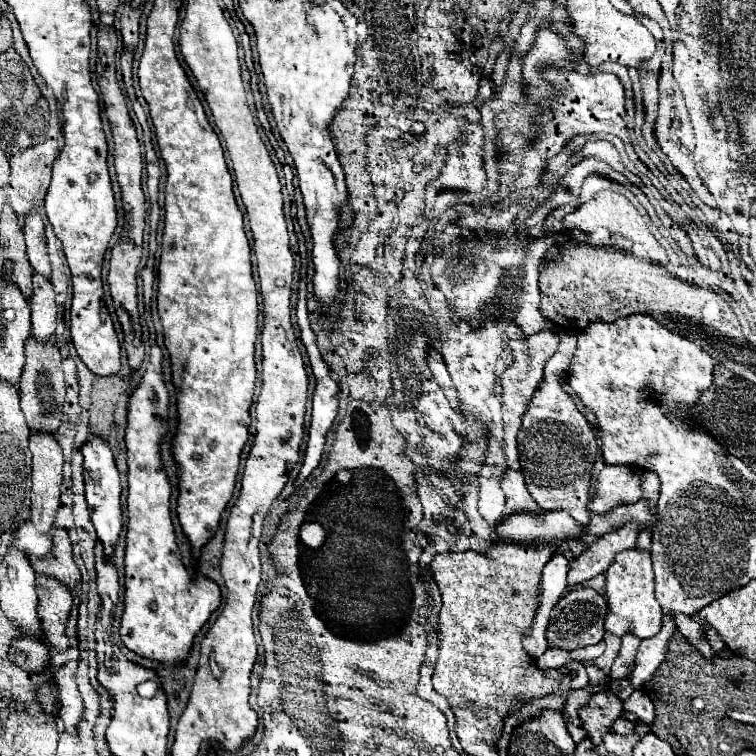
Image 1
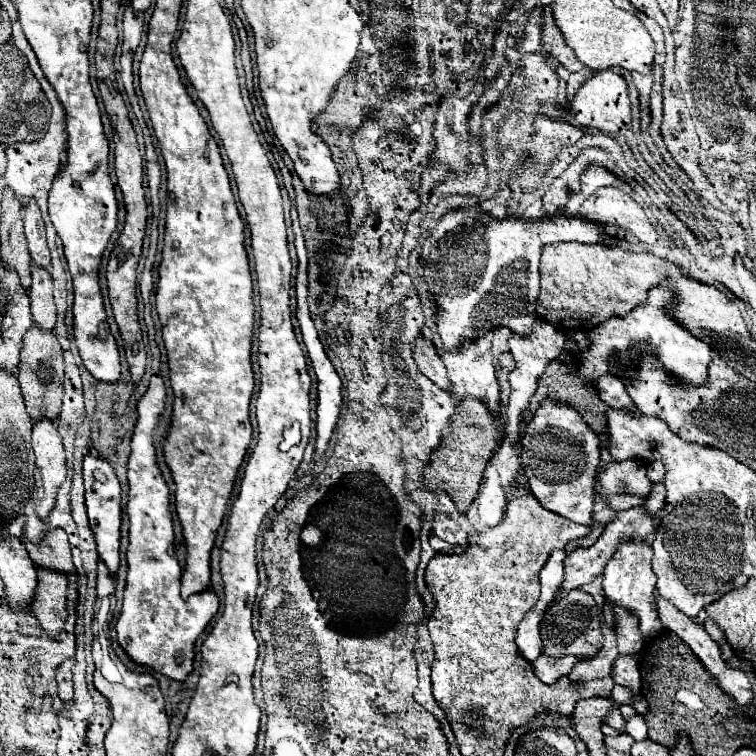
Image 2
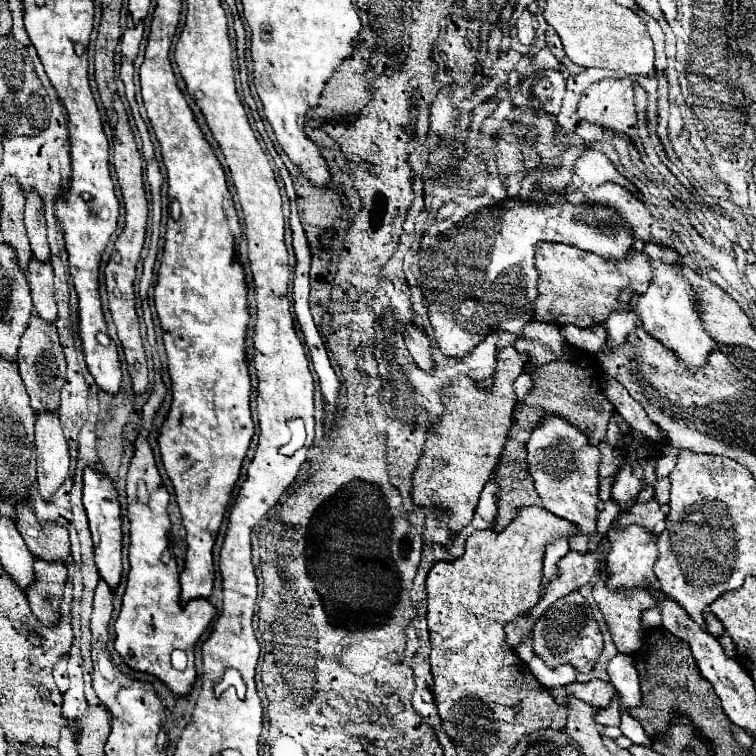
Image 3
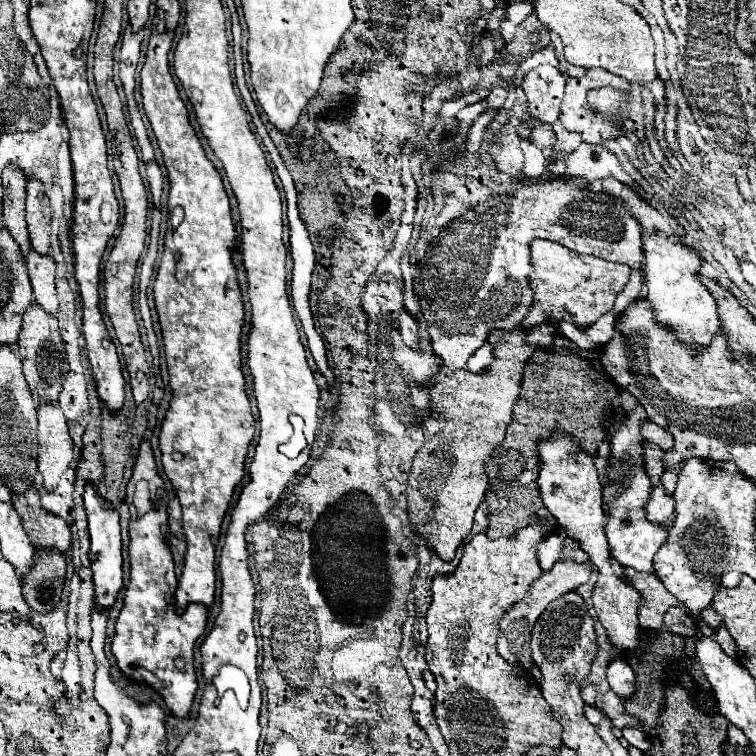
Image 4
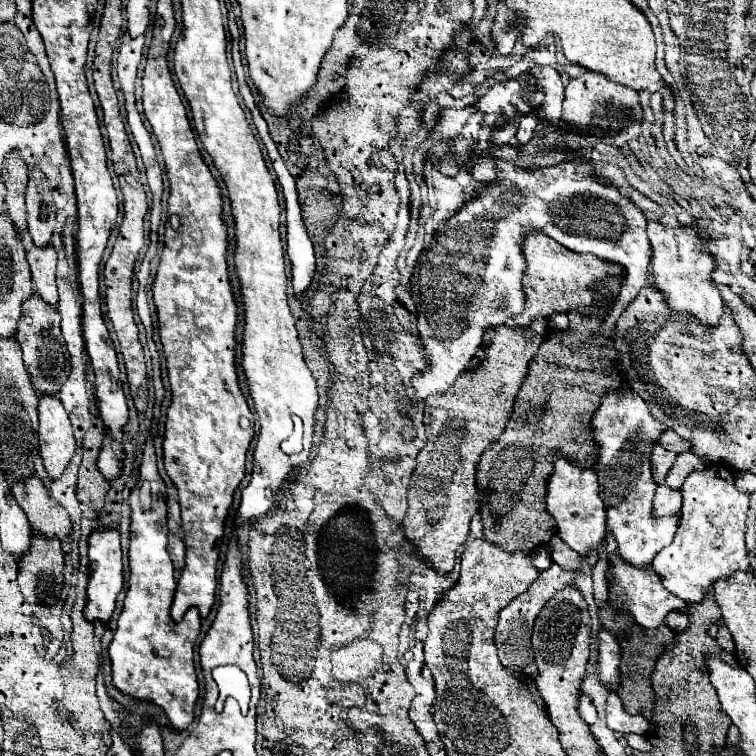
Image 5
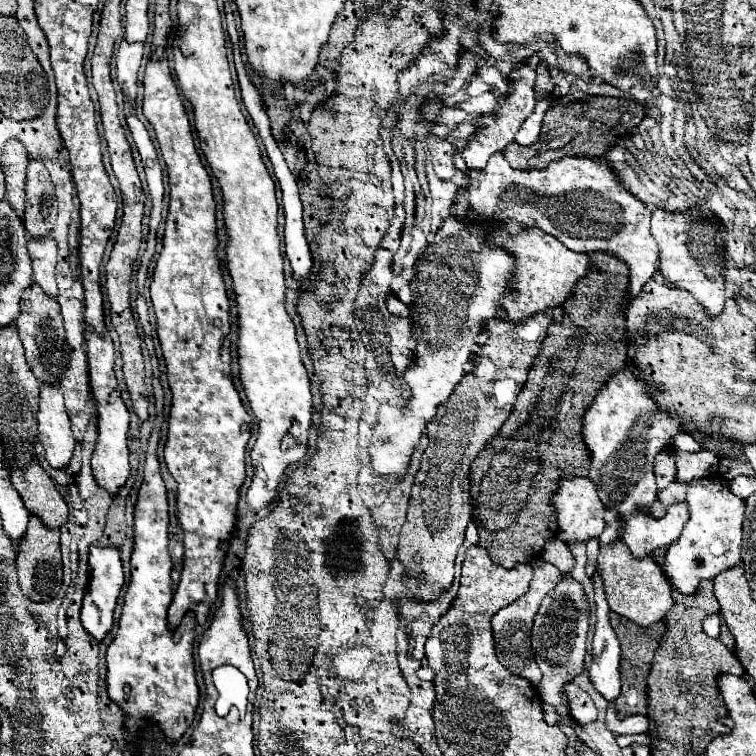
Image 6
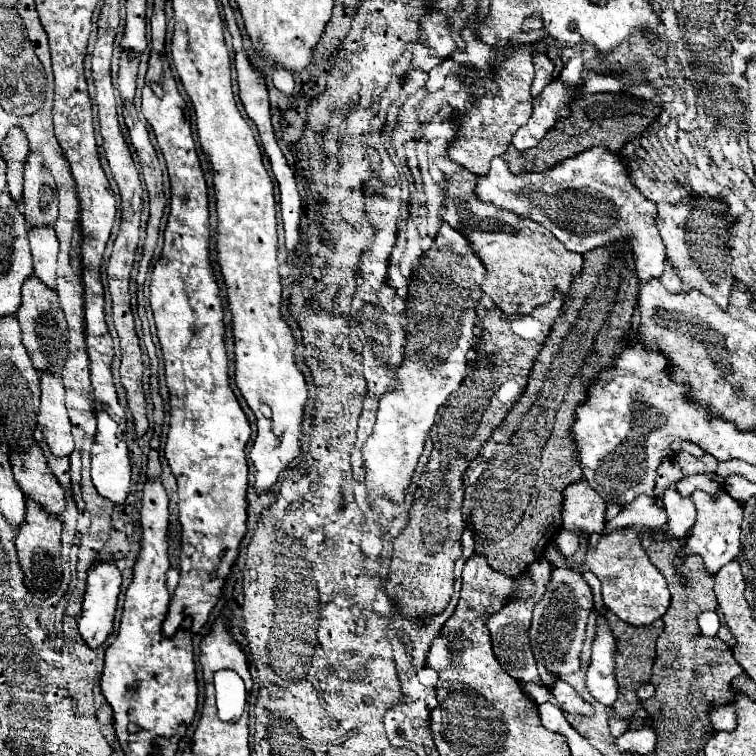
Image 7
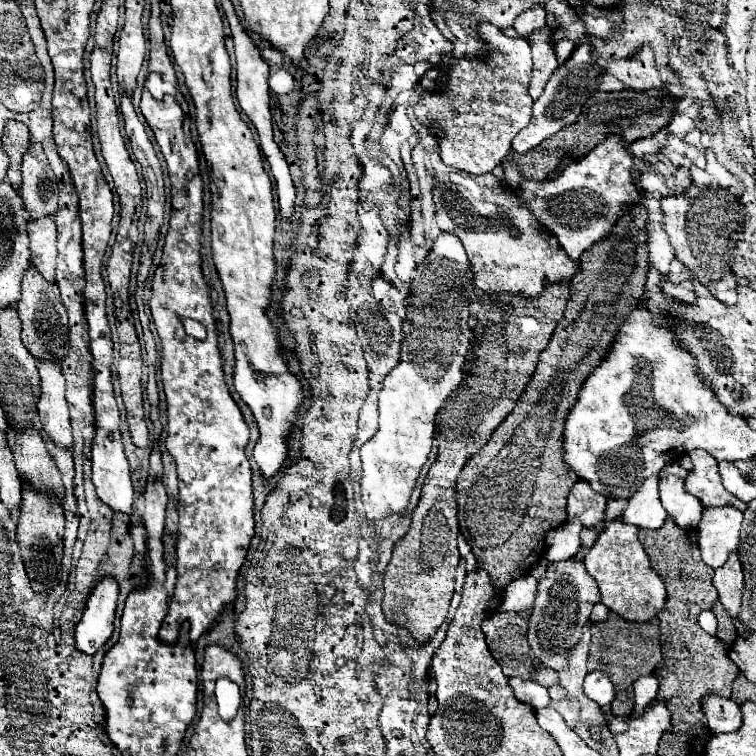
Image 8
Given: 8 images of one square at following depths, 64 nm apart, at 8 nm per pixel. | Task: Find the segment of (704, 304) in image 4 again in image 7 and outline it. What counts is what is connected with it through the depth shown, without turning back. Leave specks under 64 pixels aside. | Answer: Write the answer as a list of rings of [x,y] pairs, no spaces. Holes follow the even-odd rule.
[[[748,186],[750,190],[744,192],[744,206],[734,204],[730,206],[730,202],[726,200],[728,196],[724,194],[716,194],[716,196],[696,196],[690,200],[682,200],[678,204],[670,204],[670,202],[658,202],[658,230],[660,236],[666,244],[666,252],[668,252],[668,260],[672,262],[674,270],[678,272],[678,276],[682,278],[682,282],[690,284],[694,290],[704,292],[706,296],[710,296],[712,300],[718,302],[720,308],[726,308],[732,286],[736,282],[734,274],[732,274],[732,258],[730,258],[730,240],[734,238],[734,226],[740,222],[740,214],[746,214],[748,202],[752,202],[752,190],[754,186]]]

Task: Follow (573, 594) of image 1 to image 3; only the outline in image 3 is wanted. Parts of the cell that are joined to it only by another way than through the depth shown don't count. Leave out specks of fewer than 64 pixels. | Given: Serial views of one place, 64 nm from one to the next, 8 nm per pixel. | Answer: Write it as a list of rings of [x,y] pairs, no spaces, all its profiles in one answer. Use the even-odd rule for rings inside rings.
[[[570,592],[568,596],[556,600],[534,624],[532,630],[534,640],[534,654],[540,656],[546,666],[558,668],[562,664],[574,666],[580,673],[588,673],[600,652],[602,652],[602,636],[598,636],[598,624],[594,620],[594,614],[590,606],[586,604],[584,596],[580,592]]]

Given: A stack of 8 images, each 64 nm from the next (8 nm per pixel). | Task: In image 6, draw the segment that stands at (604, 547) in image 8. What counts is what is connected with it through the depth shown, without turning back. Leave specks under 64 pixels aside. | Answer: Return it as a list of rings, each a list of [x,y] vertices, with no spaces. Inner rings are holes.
[[[622,540],[600,546],[596,572],[604,582],[604,594],[610,610],[636,622],[638,626],[652,626],[654,622],[662,620],[666,612],[674,606],[674,600],[670,596],[670,584],[662,570],[656,566],[656,562],[652,558],[636,558],[626,548],[626,544],[622,544]]]

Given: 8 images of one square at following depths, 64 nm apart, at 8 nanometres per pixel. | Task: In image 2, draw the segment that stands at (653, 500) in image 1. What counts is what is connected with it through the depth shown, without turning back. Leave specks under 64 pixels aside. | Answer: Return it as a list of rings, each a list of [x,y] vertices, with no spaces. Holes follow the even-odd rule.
[[[652,462],[648,466],[647,476],[652,484],[658,484],[658,482],[664,480],[664,472],[666,472],[666,468],[664,468],[662,462]]]

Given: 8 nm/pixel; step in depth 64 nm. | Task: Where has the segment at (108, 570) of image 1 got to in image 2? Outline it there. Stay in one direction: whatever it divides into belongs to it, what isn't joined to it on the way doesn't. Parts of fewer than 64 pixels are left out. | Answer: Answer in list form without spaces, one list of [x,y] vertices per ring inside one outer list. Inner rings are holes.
[[[98,562],[98,586],[96,586],[96,596],[114,596],[114,586],[116,586],[116,578],[110,580],[110,576],[106,576],[106,568],[102,568],[102,562]]]

